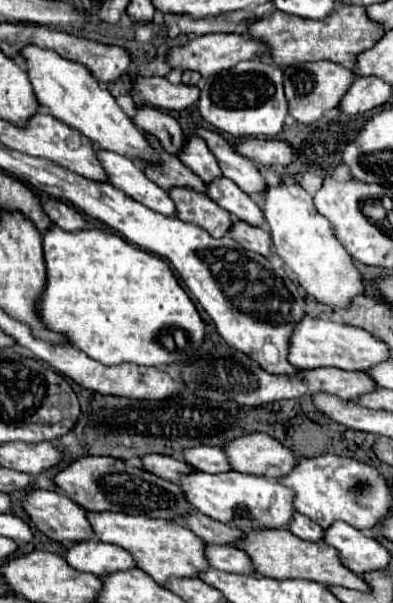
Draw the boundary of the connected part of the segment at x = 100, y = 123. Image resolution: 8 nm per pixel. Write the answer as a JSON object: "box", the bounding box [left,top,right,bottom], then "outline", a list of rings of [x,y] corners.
{"box":[19,45,159,161],"outline":[[[37,45],[23,47],[19,51],[19,63],[25,63],[25,71],[29,75],[37,101],[49,107],[49,113],[55,119],[67,123],[69,127],[75,127],[101,149],[115,151],[119,155],[131,155],[139,161],[159,161],[157,153],[149,147],[143,133],[131,123],[131,119],[115,103],[115,97],[99,85],[99,81],[91,75],[91,71],[87,71],[87,67],[75,61],[65,61],[55,51],[39,49]]]}

